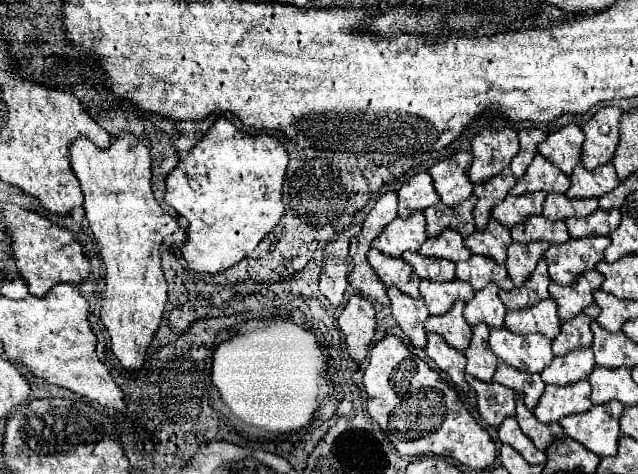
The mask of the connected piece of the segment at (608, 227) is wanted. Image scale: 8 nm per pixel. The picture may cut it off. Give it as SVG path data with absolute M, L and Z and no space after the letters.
M597 209L589 217L565 219L565 225L573 239L585 239L587 236L609 236L621 223L622 215L619 209L601 211Z

